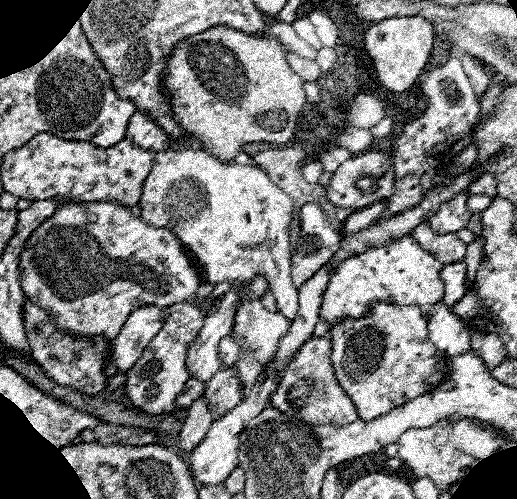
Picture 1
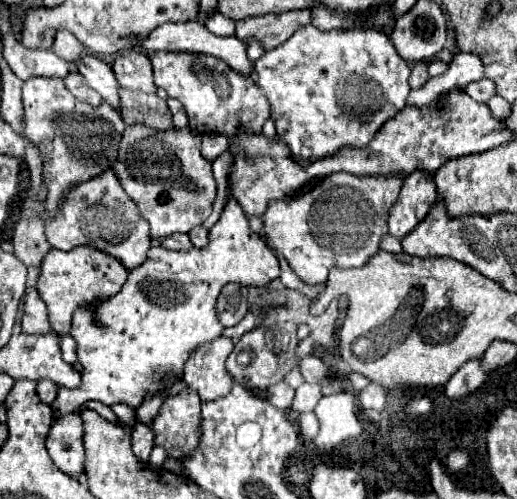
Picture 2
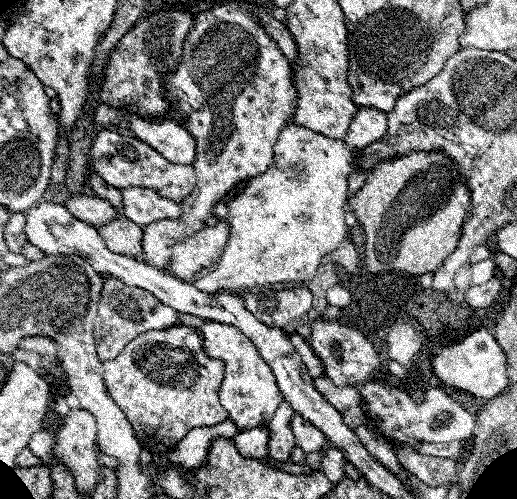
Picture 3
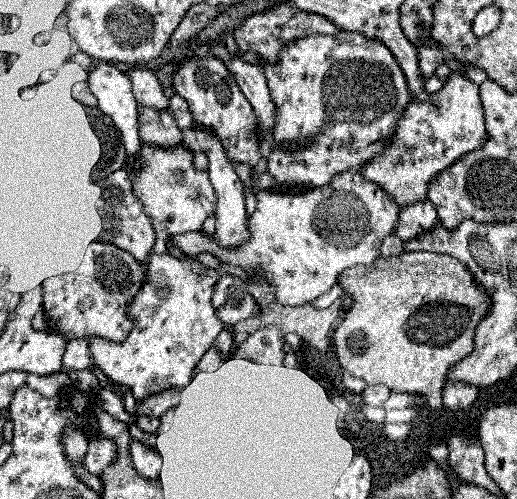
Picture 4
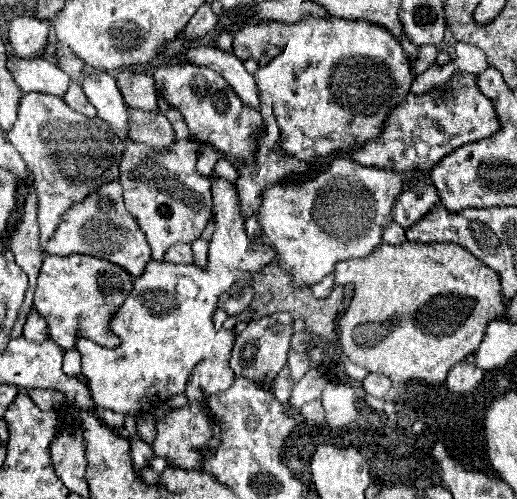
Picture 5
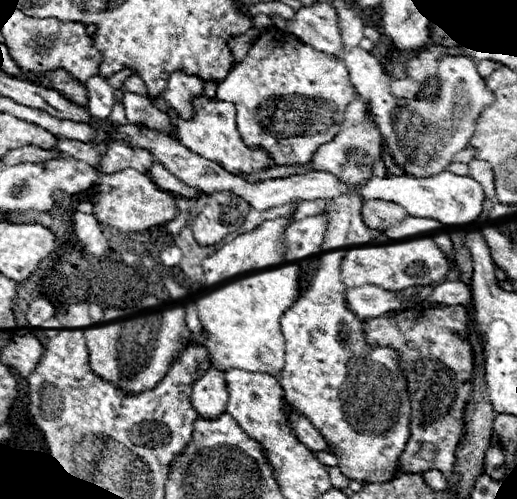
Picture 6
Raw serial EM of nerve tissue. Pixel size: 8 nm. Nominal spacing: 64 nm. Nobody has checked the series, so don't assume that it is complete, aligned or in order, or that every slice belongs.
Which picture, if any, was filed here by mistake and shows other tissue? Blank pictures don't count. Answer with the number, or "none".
none

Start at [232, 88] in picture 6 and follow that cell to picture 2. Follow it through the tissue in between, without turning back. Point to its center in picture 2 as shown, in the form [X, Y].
[80, 279]

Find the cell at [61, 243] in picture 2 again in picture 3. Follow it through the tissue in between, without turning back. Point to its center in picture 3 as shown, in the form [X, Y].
[125, 312]

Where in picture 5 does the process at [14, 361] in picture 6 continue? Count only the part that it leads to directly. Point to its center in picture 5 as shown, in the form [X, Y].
[464, 379]

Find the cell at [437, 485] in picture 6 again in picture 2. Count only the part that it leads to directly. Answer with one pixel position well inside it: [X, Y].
[419, 34]

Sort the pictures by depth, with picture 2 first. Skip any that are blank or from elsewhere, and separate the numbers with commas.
2, 5, 4, 1, 3, 6

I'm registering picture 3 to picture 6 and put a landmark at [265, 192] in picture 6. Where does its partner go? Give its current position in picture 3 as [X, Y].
[226, 310]

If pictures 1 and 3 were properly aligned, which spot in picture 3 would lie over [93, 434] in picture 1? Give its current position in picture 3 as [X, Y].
[58, 105]

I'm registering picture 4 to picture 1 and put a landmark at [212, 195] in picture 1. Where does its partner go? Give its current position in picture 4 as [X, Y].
[330, 243]

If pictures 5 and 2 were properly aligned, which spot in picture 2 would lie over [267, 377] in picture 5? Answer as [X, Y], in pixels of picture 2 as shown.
[265, 388]

